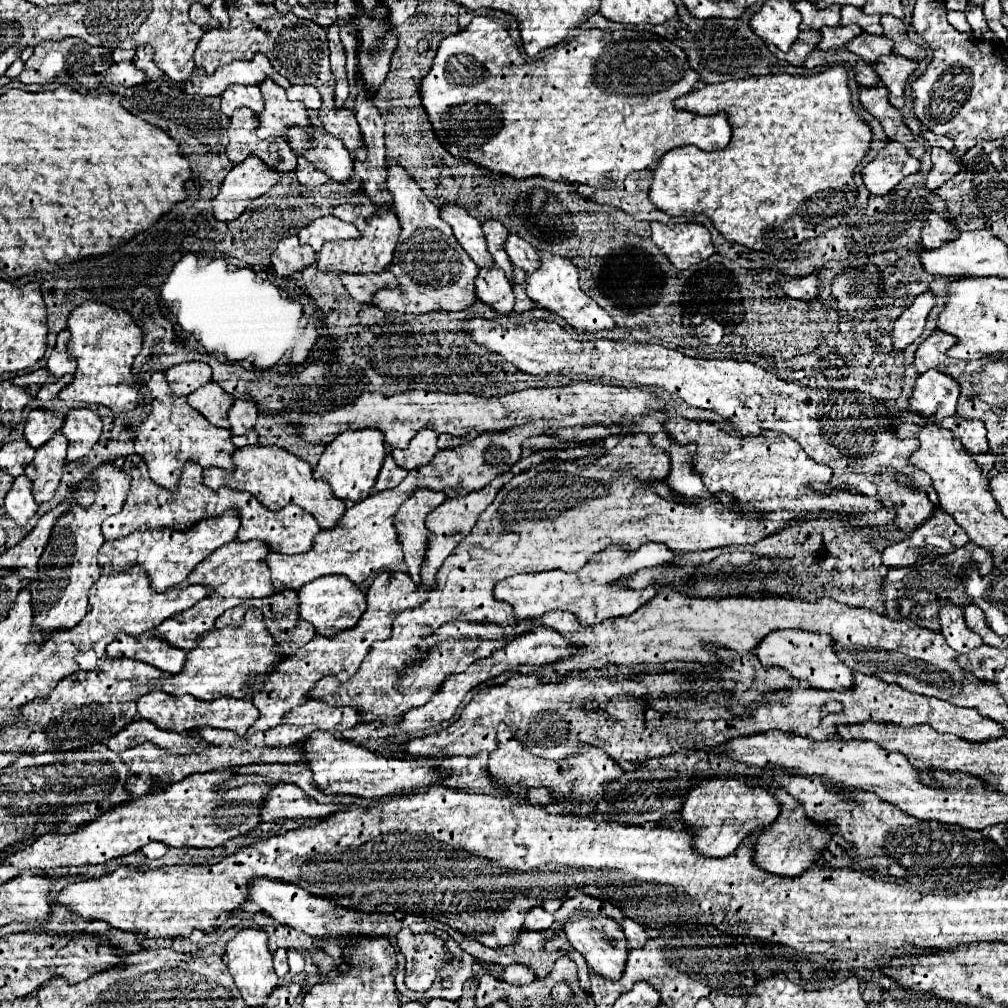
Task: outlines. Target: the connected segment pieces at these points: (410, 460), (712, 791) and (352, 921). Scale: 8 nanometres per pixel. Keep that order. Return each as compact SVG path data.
M420 430L420 434L416 434L416 438L412 438L412 442L408 444L408 450L392 448L390 454L398 466L412 470L420 464L432 462L432 458L438 452L436 438L438 438L438 434L432 434L432 430Z
M724 776L706 780L700 786L690 788L682 806L682 820L696 836L694 848L700 854L712 858L732 854L744 836L756 832L756 828L772 824L778 814L780 804L772 796L768 786L748 784L744 776Z
M256 878L256 882L252 882L252 886L248 886L248 896L252 902L256 902L266 914L270 914L274 920L278 920L280 924L288 924L294 930L306 932L310 936L334 936L340 942L346 938L354 938L354 936L388 936L392 946L396 948L398 954L398 972L396 972L396 988L398 992L404 996L410 994L410 998L450 998L450 1000L458 1000L462 996L462 978L448 978L450 986L444 988L442 980L446 980L446 976L436 978L432 988L428 988L426 992L412 992L406 988L404 984L404 956L400 954L400 948L396 944L396 934L402 928L402 920L398 920L394 914L370 914L370 912L360 912L360 910L344 910L340 908L336 902L324 900L324 898L316 898L312 894L308 894L302 886L292 886L290 882L272 882L272 878Z

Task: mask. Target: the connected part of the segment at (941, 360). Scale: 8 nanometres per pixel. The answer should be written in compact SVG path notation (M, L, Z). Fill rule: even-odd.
M936 330L932 336L928 336L914 354L914 368L918 372L926 372L930 368L940 368L948 364L946 352L950 346L956 344L956 338Z

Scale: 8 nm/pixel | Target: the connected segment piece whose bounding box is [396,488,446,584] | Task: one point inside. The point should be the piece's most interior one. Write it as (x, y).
(411, 518)

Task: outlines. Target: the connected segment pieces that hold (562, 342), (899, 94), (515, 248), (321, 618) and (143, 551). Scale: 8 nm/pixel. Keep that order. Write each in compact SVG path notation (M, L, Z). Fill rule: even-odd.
M470 318L462 320L464 334L476 344L504 356L516 368L528 374L584 374L592 378L608 378L634 382L638 386L662 386L666 392L680 396L686 404L710 408L722 418L728 418L740 434L762 434L766 430L782 432L794 438L810 458L828 464L834 470L832 484L816 484L816 490L830 492L836 486L848 484L852 492L876 498L890 498L896 506L896 526L914 530L936 506L936 492L922 470L908 462L908 456L918 448L916 438L900 440L892 436L888 420L878 418L872 408L872 396L856 390L808 388L788 384L774 374L736 360L688 358L678 350L650 342L628 340L576 340L554 320L530 320L516 324L508 318ZM896 474L914 478L916 488L896 482Z
M896 54L884 56L874 64L882 84L888 88L890 92L890 104L896 108L902 108L906 104L904 98L904 88L910 80L910 76L914 74L914 70L918 68L918 62L912 62L910 58L900 58Z
M508 232L504 248L506 248L512 264L520 266L524 272L534 272L536 270L536 266L538 266L536 250L532 248L532 244L528 244L526 240L522 240L518 234Z
M322 576L304 584L302 590L298 590L298 602L300 602L300 616L308 620L318 634L324 636L332 636L340 630L356 626L360 614L366 610L364 592L344 576Z
M226 510L220 516L202 518L194 522L188 530L168 530L168 528L154 528L154 530L136 530L124 538L106 540L98 554L98 564L102 570L124 570L124 566L140 564L146 568L152 588L166 590L174 584L180 584L204 558L208 558L216 548L232 542L240 528L240 516L236 510Z

